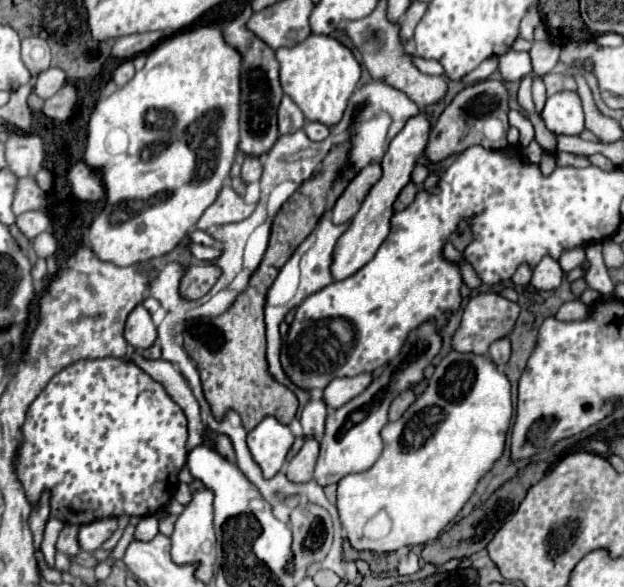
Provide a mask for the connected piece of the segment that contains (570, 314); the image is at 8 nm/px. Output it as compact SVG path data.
M572 300L572 302L566 302L560 306L558 314L556 314L558 320L562 322L574 322L574 320L588 320L590 318L590 308L586 304L582 304L580 300Z

